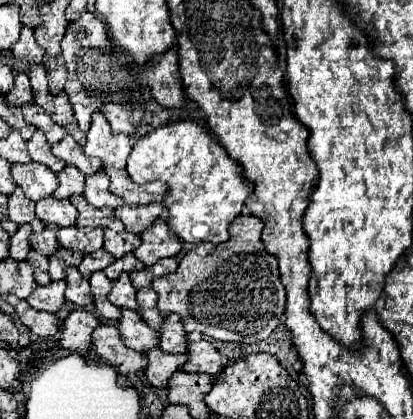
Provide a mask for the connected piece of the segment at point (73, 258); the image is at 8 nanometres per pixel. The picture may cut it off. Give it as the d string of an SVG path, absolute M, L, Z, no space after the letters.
M60 248L54 256L50 256L50 276L52 280L64 280L68 266L78 266L84 258L82 252L68 252L68 248Z

